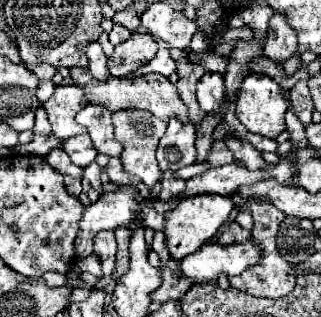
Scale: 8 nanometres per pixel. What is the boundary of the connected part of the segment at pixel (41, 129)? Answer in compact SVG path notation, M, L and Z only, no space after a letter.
M39 106L36 110L33 132L35 135L42 136L48 136L51 133L51 126L49 124L46 112L42 106Z

